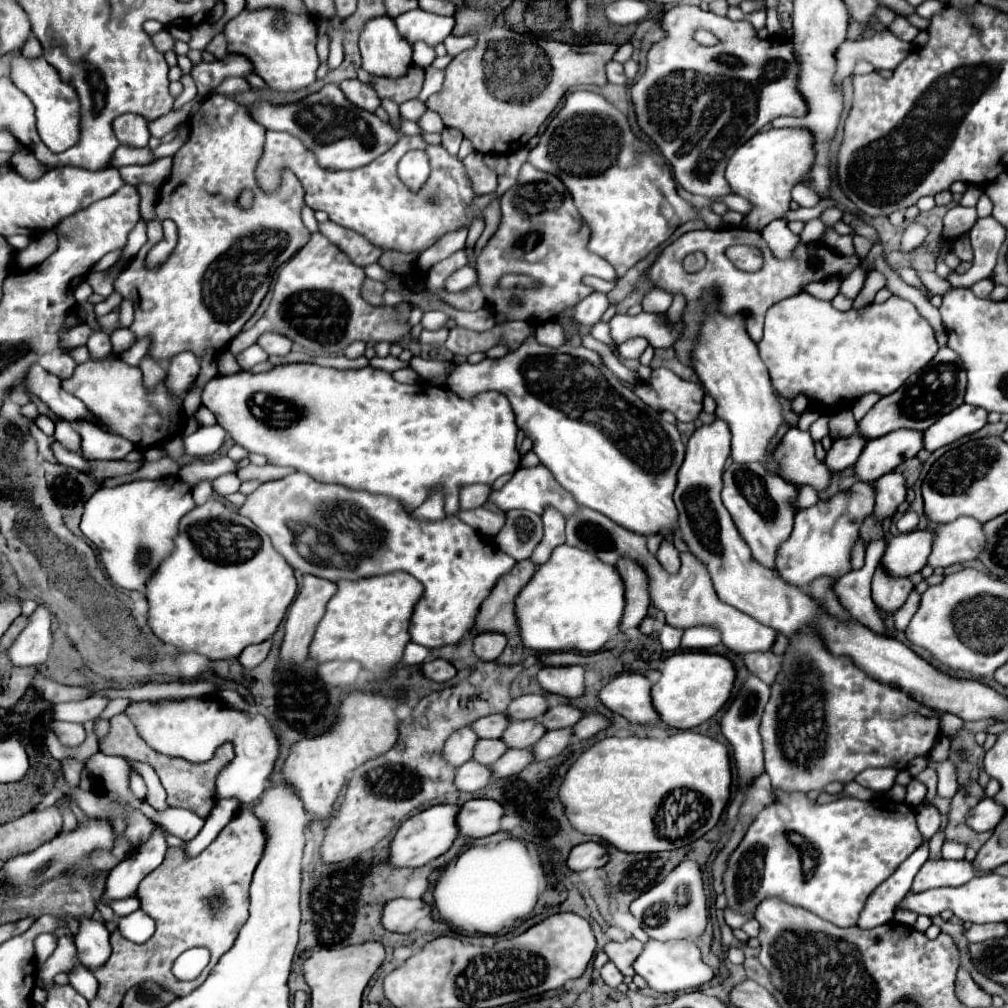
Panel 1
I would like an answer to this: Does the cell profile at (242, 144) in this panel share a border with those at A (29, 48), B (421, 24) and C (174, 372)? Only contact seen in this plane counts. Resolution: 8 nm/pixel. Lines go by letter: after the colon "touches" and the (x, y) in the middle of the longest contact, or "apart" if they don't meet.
A: apart
B: apart
C: touches (185, 351)

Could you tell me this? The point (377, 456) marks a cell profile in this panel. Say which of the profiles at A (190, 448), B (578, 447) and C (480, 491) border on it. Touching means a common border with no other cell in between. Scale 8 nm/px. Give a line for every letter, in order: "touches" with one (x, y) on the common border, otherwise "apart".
A: touches (224, 428)
B: touches (486, 391)
C: touches (469, 485)

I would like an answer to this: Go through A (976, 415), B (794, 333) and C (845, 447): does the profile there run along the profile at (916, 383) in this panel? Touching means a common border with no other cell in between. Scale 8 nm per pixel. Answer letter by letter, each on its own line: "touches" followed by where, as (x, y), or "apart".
A: touches (943, 415)
B: touches (911, 375)
C: touches (861, 435)

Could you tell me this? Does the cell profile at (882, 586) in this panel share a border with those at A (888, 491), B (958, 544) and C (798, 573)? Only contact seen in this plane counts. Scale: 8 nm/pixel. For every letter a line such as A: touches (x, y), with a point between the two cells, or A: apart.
A: apart
B: apart
C: apart

